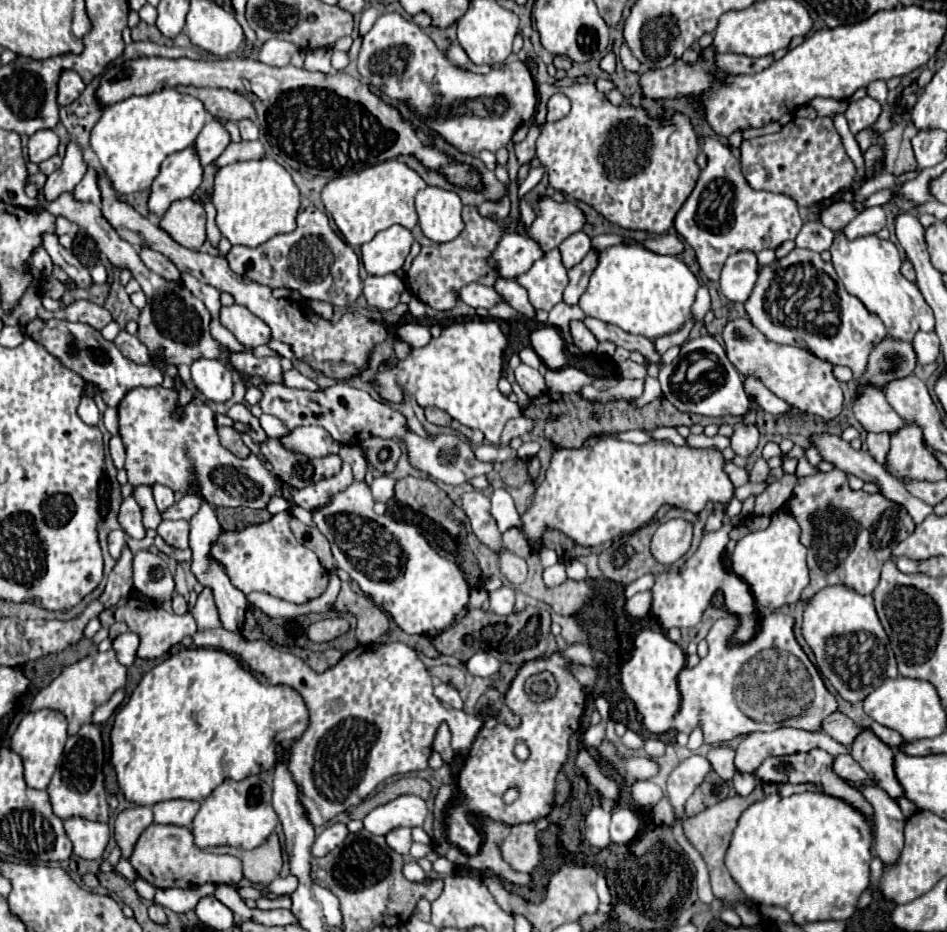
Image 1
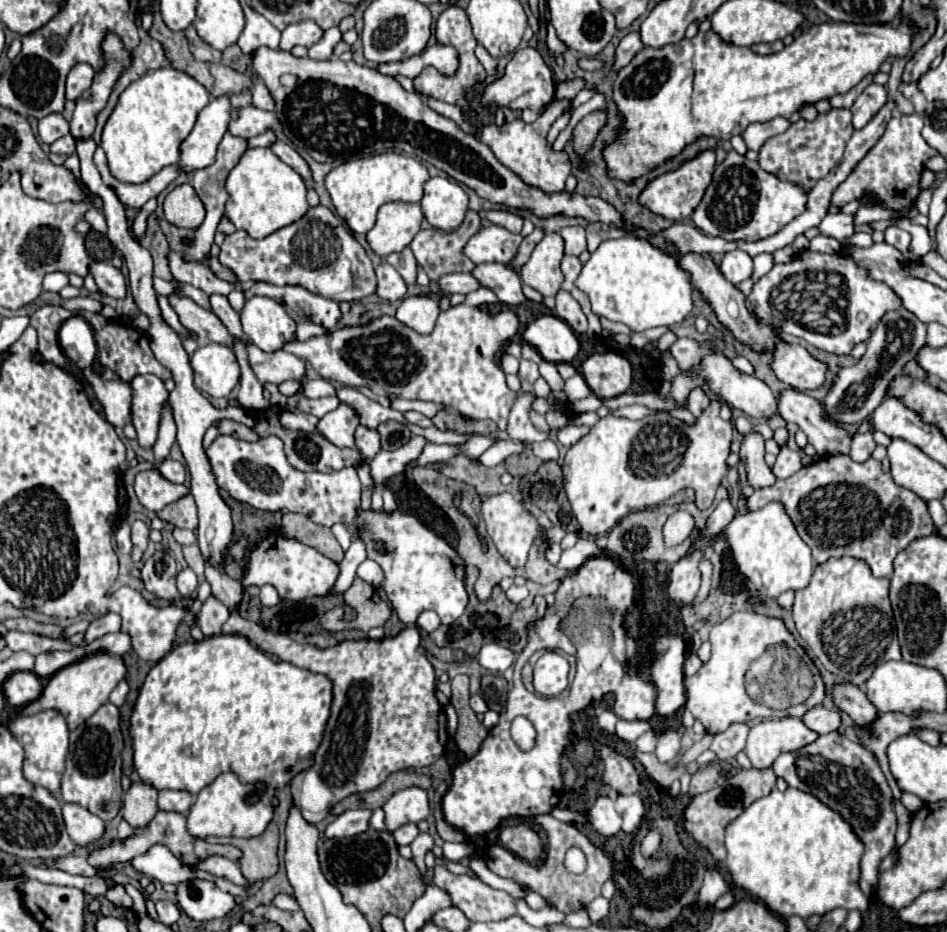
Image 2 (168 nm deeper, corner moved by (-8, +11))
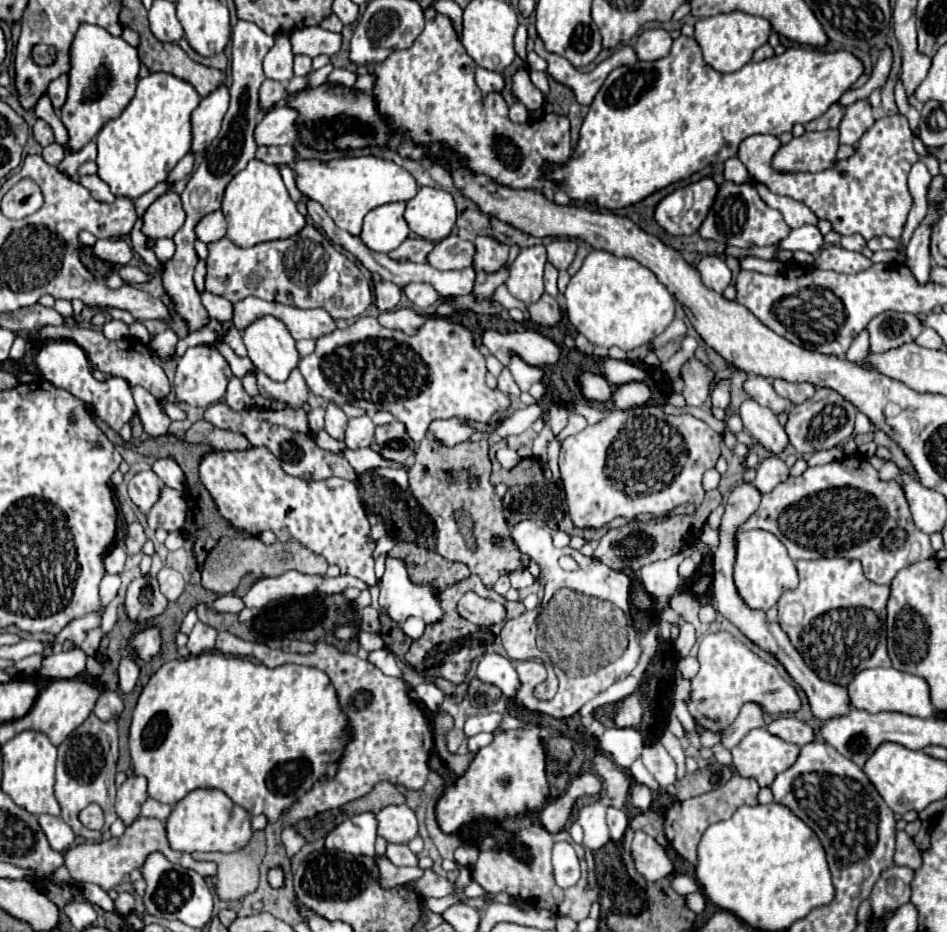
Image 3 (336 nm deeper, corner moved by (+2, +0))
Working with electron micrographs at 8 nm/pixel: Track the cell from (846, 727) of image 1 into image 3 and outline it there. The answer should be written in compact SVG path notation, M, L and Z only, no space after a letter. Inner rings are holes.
M792 716L772 720L770 724L766 724L766 730L772 736L778 736L778 738L792 742L792 744L798 744L798 746L804 746L814 740L814 730L808 724L792 718Z

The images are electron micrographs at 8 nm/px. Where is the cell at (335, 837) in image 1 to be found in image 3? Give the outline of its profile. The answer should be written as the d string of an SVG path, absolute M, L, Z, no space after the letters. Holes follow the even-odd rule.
M372 812L356 814L338 824L326 836L326 848L342 850L354 856L374 856L376 842L376 816Z

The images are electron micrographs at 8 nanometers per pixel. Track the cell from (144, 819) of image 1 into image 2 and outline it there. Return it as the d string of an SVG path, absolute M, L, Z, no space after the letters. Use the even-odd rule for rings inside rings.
M134 783L124 795L122 817L136 829L144 827L158 813L158 791L144 783Z

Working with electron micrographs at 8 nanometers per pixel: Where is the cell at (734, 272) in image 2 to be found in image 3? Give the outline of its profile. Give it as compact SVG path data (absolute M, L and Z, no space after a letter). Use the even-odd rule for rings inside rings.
M704 256L696 270L702 276L702 284L714 292L722 292L732 280L732 272L720 256Z

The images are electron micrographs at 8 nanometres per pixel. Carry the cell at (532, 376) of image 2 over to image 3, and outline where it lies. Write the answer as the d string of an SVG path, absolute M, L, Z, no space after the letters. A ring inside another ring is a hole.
M504 368L504 370L502 370L502 374L498 376L498 390L500 390L500 392L504 392L504 394L520 396L520 388L516 386L516 382L514 382L512 374L510 374L506 368Z

